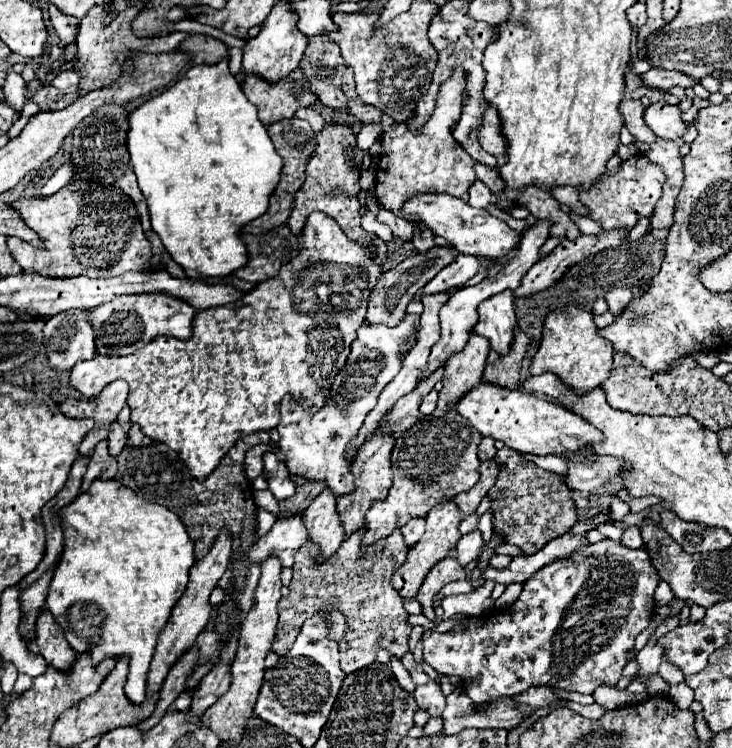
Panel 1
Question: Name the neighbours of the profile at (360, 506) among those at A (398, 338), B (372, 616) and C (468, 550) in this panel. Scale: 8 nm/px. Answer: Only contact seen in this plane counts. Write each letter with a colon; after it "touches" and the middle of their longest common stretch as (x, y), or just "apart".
A: touches (353, 482)
B: touches (354, 532)
C: apart

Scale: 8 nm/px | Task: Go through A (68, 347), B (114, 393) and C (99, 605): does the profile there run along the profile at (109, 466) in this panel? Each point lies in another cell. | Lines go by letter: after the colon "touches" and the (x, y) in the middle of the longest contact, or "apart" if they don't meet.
A: apart
B: touches (95, 446)
C: touches (98, 479)

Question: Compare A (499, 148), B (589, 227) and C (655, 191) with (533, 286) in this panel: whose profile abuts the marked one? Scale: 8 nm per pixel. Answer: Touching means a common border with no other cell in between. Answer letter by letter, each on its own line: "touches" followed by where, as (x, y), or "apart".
A: apart
B: touches (594, 234)
C: touches (617, 228)

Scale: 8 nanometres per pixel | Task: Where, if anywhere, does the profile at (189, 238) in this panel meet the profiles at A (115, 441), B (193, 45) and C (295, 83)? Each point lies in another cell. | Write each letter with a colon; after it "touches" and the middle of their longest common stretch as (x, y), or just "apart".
A: apart
B: touches (211, 64)
C: touches (254, 106)

